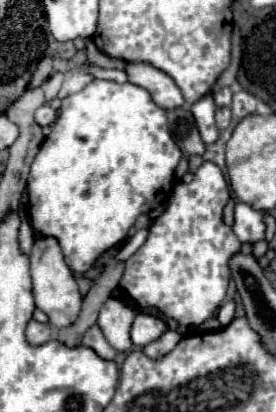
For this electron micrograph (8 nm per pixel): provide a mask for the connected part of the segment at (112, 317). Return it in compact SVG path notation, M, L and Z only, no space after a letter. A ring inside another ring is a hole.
M109 299L101 311L97 325L101 327L105 339L111 343L115 351L129 351L131 343L131 325L135 319L135 311L123 305L119 299Z

